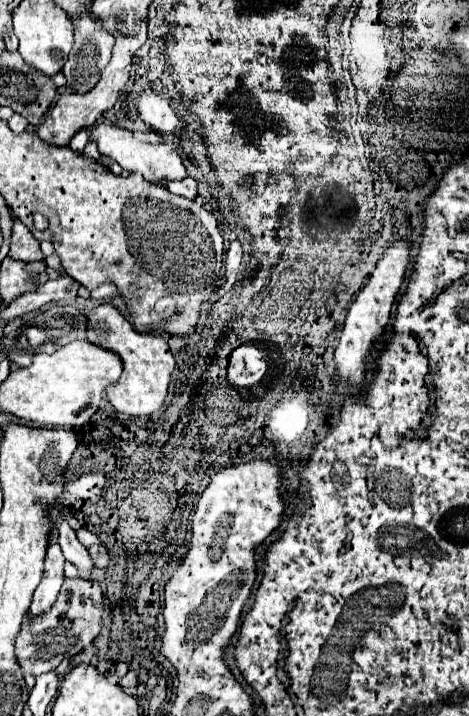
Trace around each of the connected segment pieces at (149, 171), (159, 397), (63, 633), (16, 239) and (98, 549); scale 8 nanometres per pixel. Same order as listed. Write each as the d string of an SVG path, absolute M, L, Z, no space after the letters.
M101 123L101 125L93 125L93 133L91 139L97 141L99 153L109 155L111 159L115 159L125 171L133 171L133 173L141 173L145 181L149 183L161 183L161 181L181 181L187 177L185 165L179 157L179 153L171 147L171 145L151 145L145 143L141 139L137 139L131 131L121 129L117 125L111 123Z
M101 305L89 311L87 339L93 341L95 345L115 351L123 359L123 375L119 377L119 383L107 387L109 403L119 413L125 413L129 417L145 417L145 415L149 417L163 407L171 381L173 355L167 341L161 335L137 333L115 307Z
M65 579L63 591L59 593L59 601L51 611L39 615L39 619L23 621L19 631L19 639L15 641L15 655L19 655L19 665L23 673L41 675L55 669L67 655L81 653L99 633L105 611L105 593L97 581L85 579Z
M11 213L11 219L13 219L13 227L11 227L9 257L25 263L43 260L39 241L31 235L31 231L27 227L23 227L23 223L19 223L17 215Z
M93 545L93 547L89 547L89 553L91 553L93 561L95 561L95 567L99 567L99 569L109 567L109 551L107 551L107 547Z

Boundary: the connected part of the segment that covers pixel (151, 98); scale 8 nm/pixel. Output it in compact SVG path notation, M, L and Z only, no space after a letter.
M153 91L143 93L143 97L137 101L137 109L139 109L139 117L155 131L177 133L181 129L181 121L173 113L169 103Z

